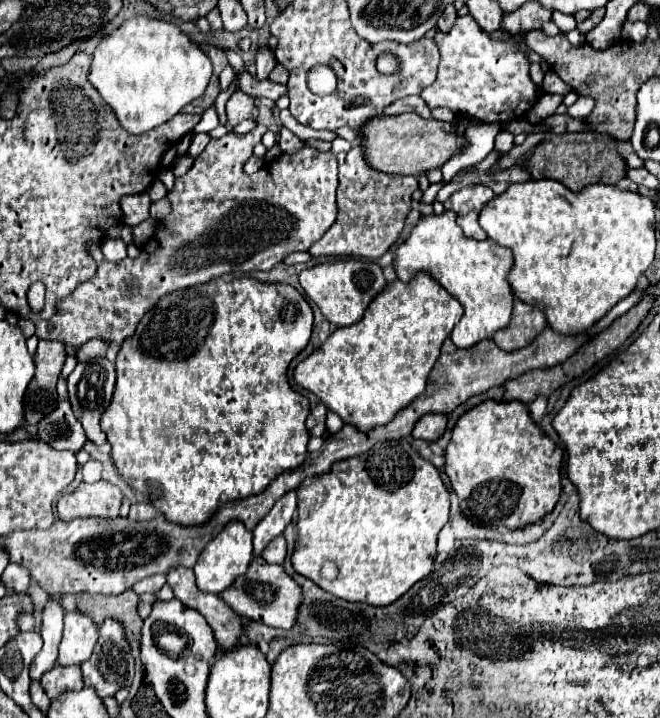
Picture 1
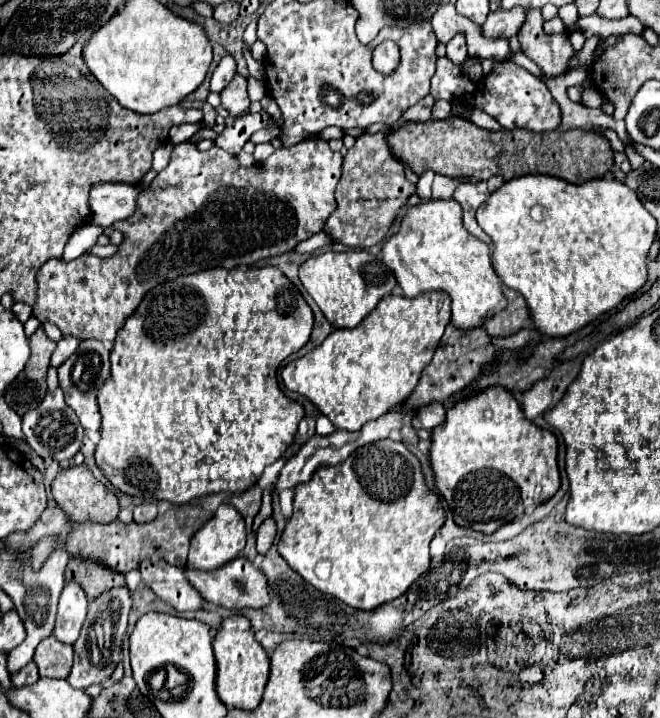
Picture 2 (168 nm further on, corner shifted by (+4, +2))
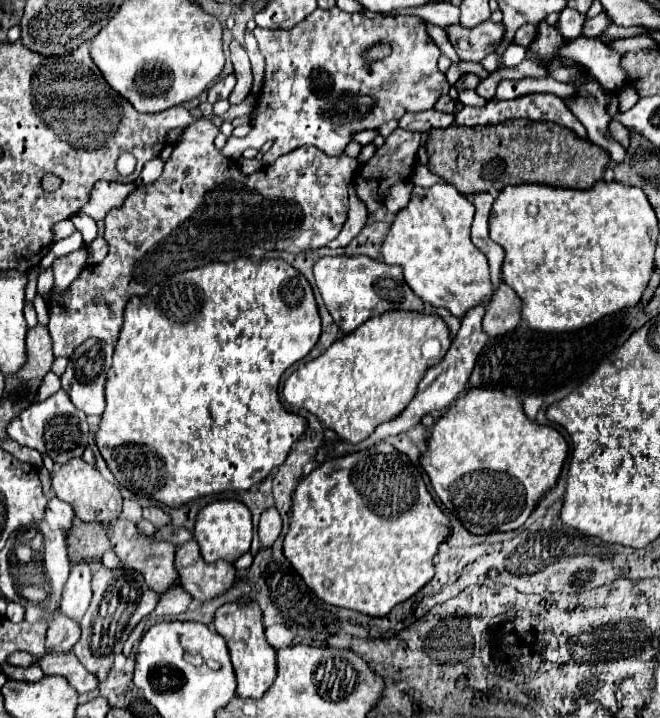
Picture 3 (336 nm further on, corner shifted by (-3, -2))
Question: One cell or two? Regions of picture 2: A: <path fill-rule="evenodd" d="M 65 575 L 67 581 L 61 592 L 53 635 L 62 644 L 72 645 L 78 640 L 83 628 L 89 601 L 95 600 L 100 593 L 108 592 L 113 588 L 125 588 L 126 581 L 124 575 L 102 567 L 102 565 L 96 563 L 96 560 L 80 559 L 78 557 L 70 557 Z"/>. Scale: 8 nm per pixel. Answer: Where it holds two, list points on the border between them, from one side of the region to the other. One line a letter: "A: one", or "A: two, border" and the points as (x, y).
A: two, border (67, 580), (74, 580), (85, 593), (88, 601)

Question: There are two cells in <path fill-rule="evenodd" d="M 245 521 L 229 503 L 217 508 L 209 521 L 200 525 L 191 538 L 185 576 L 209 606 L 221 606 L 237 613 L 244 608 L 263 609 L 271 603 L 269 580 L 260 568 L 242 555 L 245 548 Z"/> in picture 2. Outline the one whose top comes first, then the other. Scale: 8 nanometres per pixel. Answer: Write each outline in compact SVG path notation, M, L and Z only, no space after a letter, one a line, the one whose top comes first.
M223 503L217 508L209 521L200 525L199 530L194 532L191 538L186 568L199 570L200 572L213 572L231 563L238 556L242 555L245 548L246 529L245 521L238 510L229 503Z
M240 555L231 563L213 572L200 572L199 570L189 570L184 567L185 576L189 582L199 591L209 606L221 606L229 609L232 613L237 613L244 608L263 609L271 603L269 580L260 568L257 568L245 555Z

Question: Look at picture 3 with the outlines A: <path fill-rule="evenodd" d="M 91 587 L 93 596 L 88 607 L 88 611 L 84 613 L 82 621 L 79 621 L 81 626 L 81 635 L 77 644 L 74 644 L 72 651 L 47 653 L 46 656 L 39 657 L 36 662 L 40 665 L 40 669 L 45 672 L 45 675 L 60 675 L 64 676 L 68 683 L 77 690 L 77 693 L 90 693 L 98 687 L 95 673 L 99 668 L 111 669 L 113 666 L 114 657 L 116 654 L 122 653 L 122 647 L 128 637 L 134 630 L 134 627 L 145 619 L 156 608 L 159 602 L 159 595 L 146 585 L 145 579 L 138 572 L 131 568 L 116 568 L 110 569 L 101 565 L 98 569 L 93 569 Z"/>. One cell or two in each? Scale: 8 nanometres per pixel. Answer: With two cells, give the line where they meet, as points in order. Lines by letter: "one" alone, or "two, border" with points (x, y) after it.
A: two, border (73, 650), (79, 662), (89, 672), (94, 674)

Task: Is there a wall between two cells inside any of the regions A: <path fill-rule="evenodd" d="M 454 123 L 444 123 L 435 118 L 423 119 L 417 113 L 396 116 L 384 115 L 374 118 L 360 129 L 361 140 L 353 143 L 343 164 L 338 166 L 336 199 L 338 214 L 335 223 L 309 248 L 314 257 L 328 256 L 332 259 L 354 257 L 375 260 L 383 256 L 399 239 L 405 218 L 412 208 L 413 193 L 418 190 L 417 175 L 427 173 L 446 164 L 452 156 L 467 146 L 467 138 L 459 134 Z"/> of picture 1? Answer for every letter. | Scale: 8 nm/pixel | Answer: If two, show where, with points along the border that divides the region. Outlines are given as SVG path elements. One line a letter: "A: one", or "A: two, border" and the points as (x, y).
A: two, border (361, 140), (365, 151), (365, 159), (372, 167), (390, 173), (412, 174), (416, 177)

